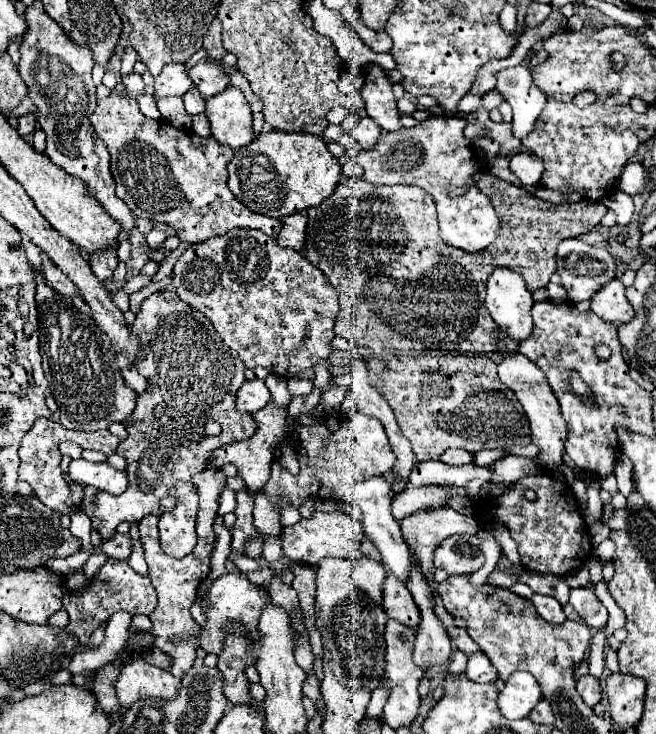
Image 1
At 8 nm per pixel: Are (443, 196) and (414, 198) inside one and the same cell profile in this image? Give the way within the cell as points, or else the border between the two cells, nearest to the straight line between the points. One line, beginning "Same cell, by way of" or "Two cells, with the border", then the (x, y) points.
Two cells, with the border (363, 180), (372, 183), (372, 185), (406, 184), (423, 189), (429, 196), (432, 196), (436, 204), (441, 240), (446, 245), (459, 249)

